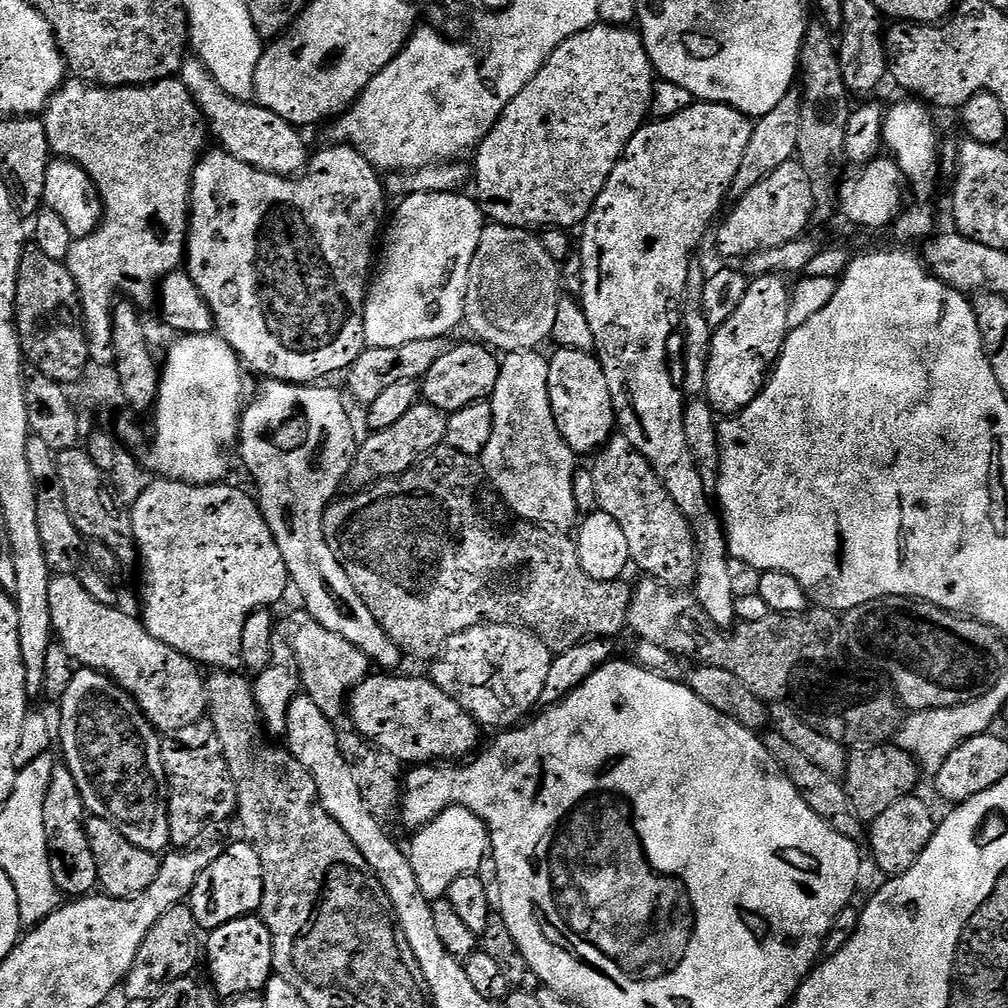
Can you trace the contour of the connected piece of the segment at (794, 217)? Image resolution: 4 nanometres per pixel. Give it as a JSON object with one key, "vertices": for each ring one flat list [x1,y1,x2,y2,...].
{"vertices":[[799,162,778,166,778,170,753,184,752,189,739,198,741,200,733,206,724,225,715,229,716,248,724,256,743,258,758,250,770,250,770,246,782,246,796,240,805,235,804,227,814,216,812,181]]}

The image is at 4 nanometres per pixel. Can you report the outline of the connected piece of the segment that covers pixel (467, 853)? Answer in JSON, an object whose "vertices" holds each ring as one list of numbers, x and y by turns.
{"vertices":[[449,806,437,813,423,828,415,833,412,848,407,849,410,866,414,866,414,878,428,901,447,897,450,885,462,874,476,874,490,856,488,826,478,814,468,807]]}

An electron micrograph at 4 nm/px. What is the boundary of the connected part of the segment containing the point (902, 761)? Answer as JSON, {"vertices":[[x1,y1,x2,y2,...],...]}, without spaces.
{"vertices":[[885,742,853,747,848,753,848,765,842,783,848,801,852,803,852,813,862,822,871,822,903,796,913,795,917,791,916,783,920,776,922,777,922,769,909,752,895,743]]}

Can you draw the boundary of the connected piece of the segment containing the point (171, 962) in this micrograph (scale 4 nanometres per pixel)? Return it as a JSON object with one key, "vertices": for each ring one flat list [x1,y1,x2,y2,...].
{"vertices":[[187,903,175,904,158,922,154,922,154,930,146,934,146,942,138,950,134,958,134,966,122,981,122,992,132,1000,151,1000,170,982,183,976,192,976,196,968,196,955,202,952,202,932,196,927,196,919]]}

